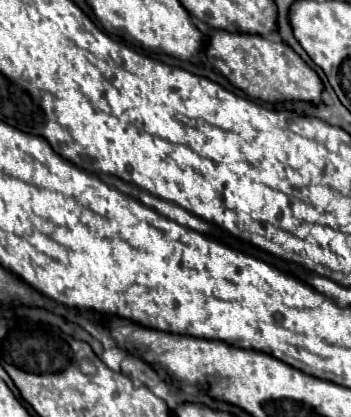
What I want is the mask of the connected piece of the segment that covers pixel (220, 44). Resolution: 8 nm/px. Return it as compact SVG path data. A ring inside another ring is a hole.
M216 29L208 33L206 55L216 71L220 71L234 87L242 89L246 95L264 99L270 103L286 101L286 99L302 99L320 103L322 81L320 77L296 55L288 45L270 41L262 35L250 33L230 33Z

